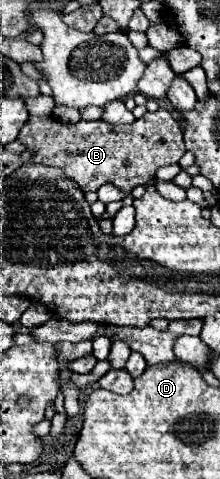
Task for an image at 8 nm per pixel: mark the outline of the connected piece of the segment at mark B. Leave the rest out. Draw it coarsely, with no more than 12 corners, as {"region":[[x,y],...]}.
{"region":[[169,110],[127,126],[29,116],[17,140],[85,194],[185,154]]}

